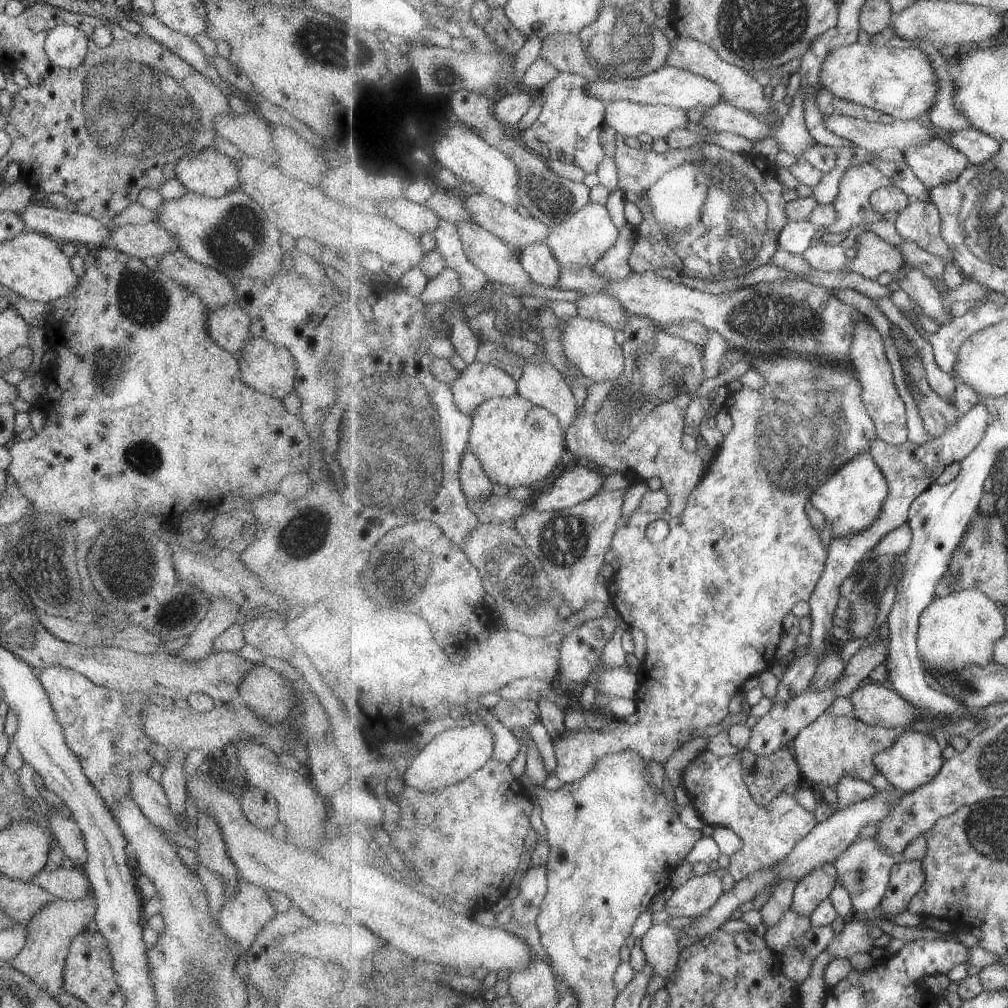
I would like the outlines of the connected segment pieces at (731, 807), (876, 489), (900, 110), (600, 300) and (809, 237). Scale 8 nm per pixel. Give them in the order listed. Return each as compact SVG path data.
M699 751L682 770L681 777L683 787L691 799L694 809L699 813L702 822L713 828L718 826L730 828L744 840L745 846L743 850L731 857L728 866L728 872L736 881L745 880L745 878L753 876L761 868L767 870L771 866L777 866L777 862L784 861L789 856L789 852L793 852L793 848L799 844L800 840L805 838L818 825L815 813L807 810L807 807L802 805L795 798L795 795L785 794L784 791L767 806L759 806L743 778L743 760L741 760L739 755L717 756L711 751Z
M863 452L849 460L841 470L838 470L823 486L819 486L813 496L811 504L826 518L826 523L831 526L832 536L851 536L859 534L869 528L883 510L883 504L889 496L889 482L878 462L875 462L872 453Z
M859 42L841 46L825 58L820 75L822 88L831 90L837 98L883 111L904 121L928 114L935 106L939 94L939 76L933 66L933 60L927 52L917 47L887 48L873 43L863 45Z
M601 294L582 295L576 302L577 312L583 318L601 320L603 324L613 326L615 330L625 331L628 310L619 302L619 298Z
M790 221L779 234L779 250L801 254L817 240L821 231L812 222Z

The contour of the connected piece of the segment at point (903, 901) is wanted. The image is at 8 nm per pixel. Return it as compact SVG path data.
M902 860L891 868L889 888L879 904L885 914L897 916L909 911L911 900L925 884L922 860Z

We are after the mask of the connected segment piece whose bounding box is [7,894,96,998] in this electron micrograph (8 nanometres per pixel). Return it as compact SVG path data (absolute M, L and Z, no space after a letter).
M85 896L77 902L62 901L57 899L43 908L39 908L27 926L27 940L25 946L7 964L12 969L19 970L25 974L35 986L45 990L51 998L59 994L62 987L63 960L67 956L67 946L73 940L73 936L83 932L93 921L96 911L96 900L94 896Z

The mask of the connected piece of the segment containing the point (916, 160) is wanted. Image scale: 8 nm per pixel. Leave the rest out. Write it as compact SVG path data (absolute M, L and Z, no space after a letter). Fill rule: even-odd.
M933 138L925 146L913 146L903 152L905 163L931 190L945 182L957 180L972 164L961 150L939 138Z

